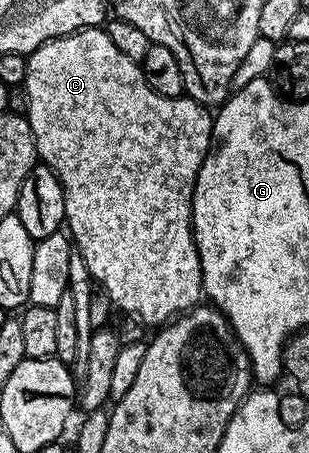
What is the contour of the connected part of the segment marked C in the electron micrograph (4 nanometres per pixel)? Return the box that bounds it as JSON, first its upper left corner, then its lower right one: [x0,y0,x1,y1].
[25,27,214,327]

